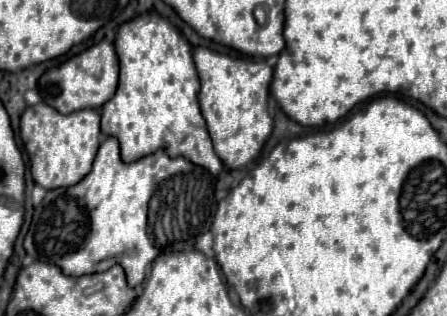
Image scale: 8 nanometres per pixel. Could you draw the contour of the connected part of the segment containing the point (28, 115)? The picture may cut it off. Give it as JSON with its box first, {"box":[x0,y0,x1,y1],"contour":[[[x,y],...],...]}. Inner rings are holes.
{"box":[21,103,101,189],"contour":[[[39,103],[27,107],[21,115],[21,139],[25,141],[25,151],[31,157],[31,175],[37,185],[45,189],[71,187],[91,171],[93,159],[101,145],[99,113],[95,109],[83,109],[63,115],[47,103]]]}

